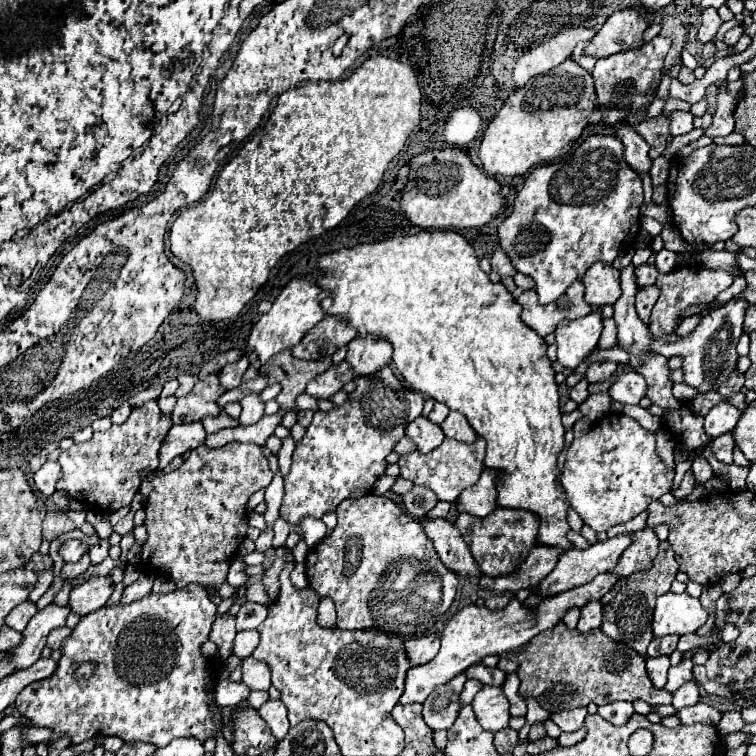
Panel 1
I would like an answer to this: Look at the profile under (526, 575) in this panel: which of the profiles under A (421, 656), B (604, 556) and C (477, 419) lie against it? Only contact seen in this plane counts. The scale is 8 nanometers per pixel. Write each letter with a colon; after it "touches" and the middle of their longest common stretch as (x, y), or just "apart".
A: apart
B: touches (551, 570)
C: touches (549, 546)

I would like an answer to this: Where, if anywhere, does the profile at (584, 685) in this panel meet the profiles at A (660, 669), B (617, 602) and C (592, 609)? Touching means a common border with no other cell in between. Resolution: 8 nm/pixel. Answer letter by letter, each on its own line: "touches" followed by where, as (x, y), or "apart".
A: touches (648, 676)
B: touches (621, 642)
C: touches (587, 631)

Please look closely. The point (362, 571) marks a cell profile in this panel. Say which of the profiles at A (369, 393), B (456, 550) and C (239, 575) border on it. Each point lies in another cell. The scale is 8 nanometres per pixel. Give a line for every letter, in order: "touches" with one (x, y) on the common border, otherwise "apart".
A: touches (351, 498)
B: touches (436, 551)
C: apart

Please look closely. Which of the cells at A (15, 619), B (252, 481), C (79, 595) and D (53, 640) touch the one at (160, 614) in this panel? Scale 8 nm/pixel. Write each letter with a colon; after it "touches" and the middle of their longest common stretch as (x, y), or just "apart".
A: apart
B: touches (194, 582)
C: touches (93, 611)
D: touches (64, 639)

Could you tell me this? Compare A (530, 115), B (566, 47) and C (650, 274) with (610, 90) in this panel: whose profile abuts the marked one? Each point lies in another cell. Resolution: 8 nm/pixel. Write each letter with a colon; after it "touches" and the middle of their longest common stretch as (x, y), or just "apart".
A: touches (594, 89)
B: apart
C: apart

